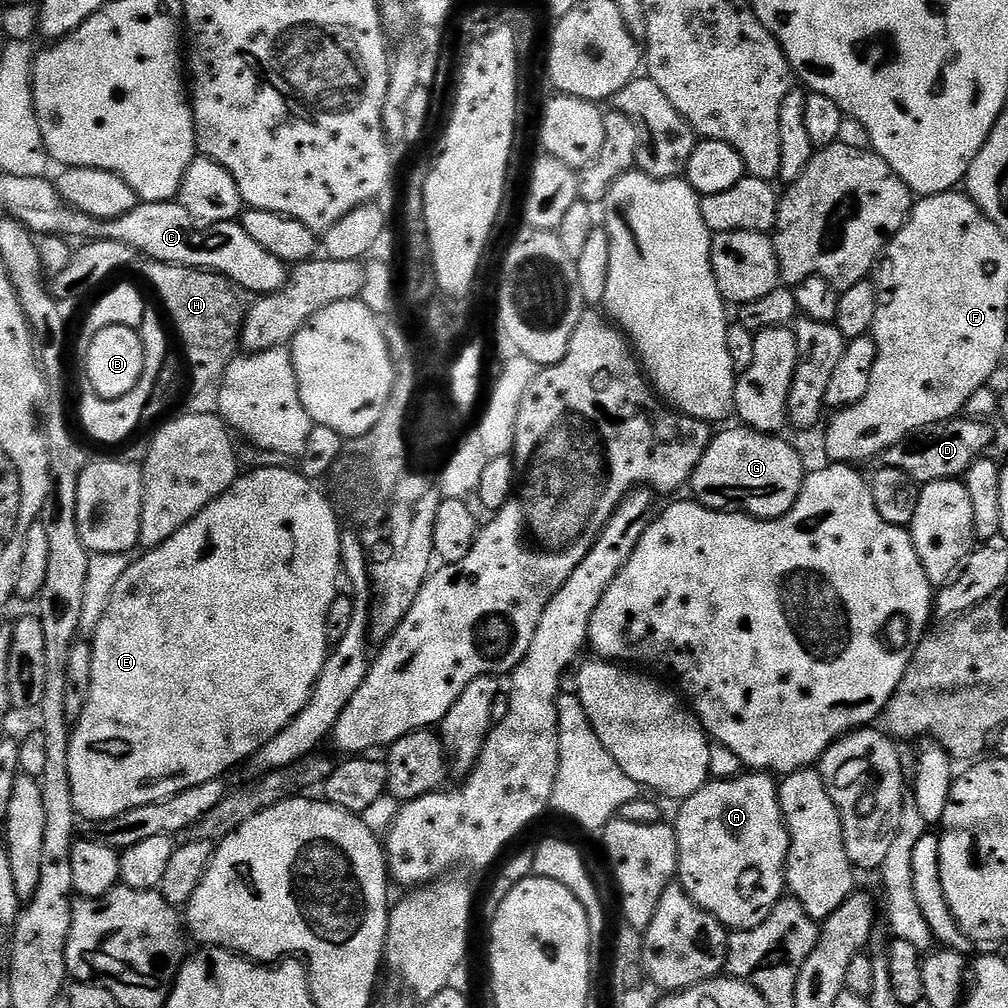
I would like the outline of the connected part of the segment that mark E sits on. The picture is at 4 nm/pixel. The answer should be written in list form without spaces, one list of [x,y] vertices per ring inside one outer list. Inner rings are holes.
[[[257,468],[245,471],[230,486],[230,490],[226,490],[226,494],[222,494],[217,500],[210,502],[210,506],[206,506],[191,522],[186,526],[182,526],[182,530],[178,530],[178,534],[166,538],[166,542],[162,542],[162,546],[149,548],[143,554],[140,554],[144,556],[138,557],[137,560],[133,559],[129,563],[126,574],[122,574],[122,578],[118,578],[118,586],[114,586],[114,594],[110,594],[108,609],[105,610],[103,618],[95,626],[94,635],[96,637],[91,637],[90,640],[92,657],[94,658],[94,670],[90,678],[90,698],[86,702],[82,714],[74,722],[72,737],[70,738],[70,750],[68,751],[68,757],[70,758],[70,790],[74,790],[76,815],[81,821],[112,820],[115,816],[126,814],[126,810],[134,810],[138,806],[153,804],[159,800],[170,798],[174,794],[182,794],[186,790],[190,790],[190,786],[202,786],[202,782],[221,779],[225,775],[223,772],[230,771],[235,764],[240,764],[243,760],[251,761],[256,752],[262,750],[262,746],[266,746],[266,742],[270,742],[270,738],[277,736],[303,710],[306,702],[310,702],[314,686],[322,674],[322,666],[328,660],[330,645],[326,634],[326,618],[330,614],[330,606],[336,601],[338,595],[336,583],[342,580],[342,565],[340,563],[342,527],[340,528],[339,522],[336,521],[338,512],[333,501],[325,493],[324,497],[316,488],[319,487],[313,481],[301,476],[299,471],[291,468]]]

